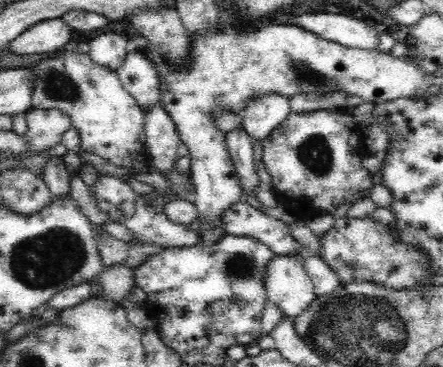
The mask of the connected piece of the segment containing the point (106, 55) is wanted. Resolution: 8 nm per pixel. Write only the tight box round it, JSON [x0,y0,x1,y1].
[88,34,127,72]

